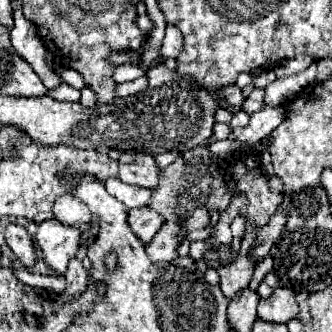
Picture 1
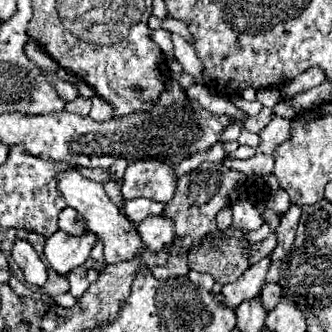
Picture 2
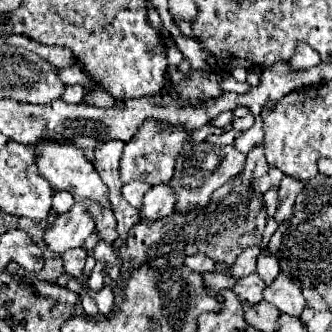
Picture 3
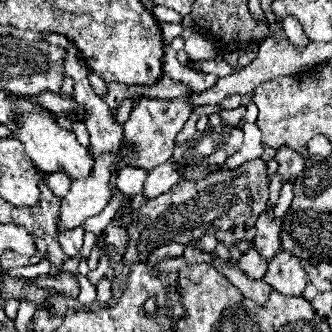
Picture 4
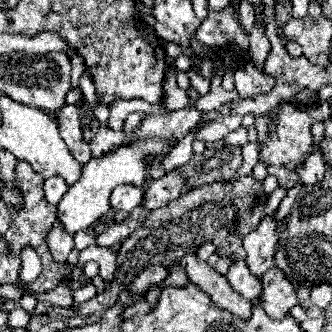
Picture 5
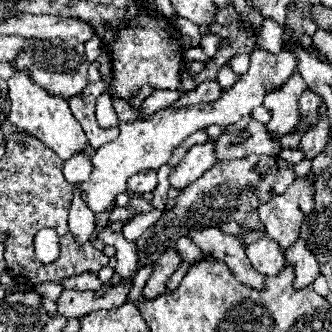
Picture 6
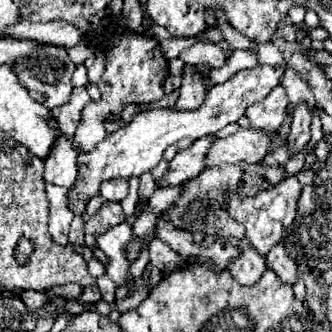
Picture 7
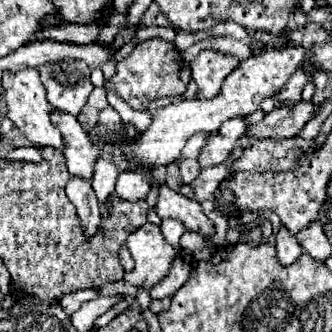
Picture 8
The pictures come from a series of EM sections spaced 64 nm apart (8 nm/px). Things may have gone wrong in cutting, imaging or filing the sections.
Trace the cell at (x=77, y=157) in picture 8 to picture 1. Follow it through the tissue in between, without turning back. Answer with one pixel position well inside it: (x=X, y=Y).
(x=69, y=210)

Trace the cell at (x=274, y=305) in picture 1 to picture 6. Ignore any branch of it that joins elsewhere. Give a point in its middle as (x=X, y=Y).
(x=307, y=269)

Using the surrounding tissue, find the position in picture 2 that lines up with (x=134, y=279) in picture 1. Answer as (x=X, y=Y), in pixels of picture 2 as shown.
(x=138, y=295)

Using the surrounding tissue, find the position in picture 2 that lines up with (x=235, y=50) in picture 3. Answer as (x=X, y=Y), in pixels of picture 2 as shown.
(x=244, y=68)

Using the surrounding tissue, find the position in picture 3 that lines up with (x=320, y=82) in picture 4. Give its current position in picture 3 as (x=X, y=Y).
(x=326, y=99)

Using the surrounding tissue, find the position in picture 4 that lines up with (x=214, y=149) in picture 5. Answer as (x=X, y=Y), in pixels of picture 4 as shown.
(x=218, y=127)

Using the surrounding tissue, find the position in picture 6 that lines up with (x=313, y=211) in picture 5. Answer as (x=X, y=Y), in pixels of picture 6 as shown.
(x=331, y=190)

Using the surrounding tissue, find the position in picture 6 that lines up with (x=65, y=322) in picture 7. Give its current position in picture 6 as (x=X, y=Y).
(x=88, y=313)

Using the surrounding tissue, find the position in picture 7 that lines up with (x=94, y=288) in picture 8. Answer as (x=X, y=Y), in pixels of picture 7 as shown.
(x=61, y=285)

